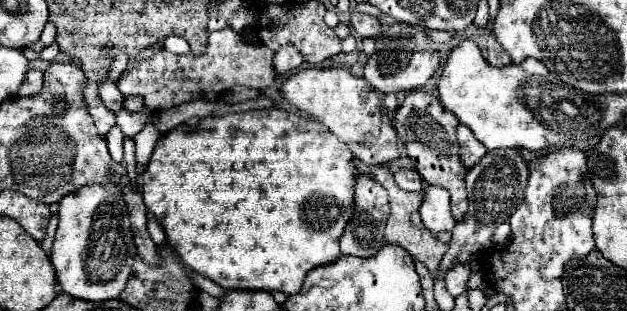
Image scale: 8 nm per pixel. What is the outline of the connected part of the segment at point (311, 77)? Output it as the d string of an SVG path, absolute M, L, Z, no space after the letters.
M302 69L284 81L282 95L302 113L318 117L362 163L386 165L400 157L392 121L388 115L382 121L382 99L364 77L354 77L346 69Z

